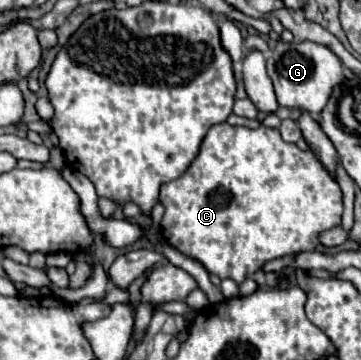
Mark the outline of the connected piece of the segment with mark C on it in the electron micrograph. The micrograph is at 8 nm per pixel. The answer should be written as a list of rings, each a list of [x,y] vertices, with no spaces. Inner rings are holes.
[[[228,123],[210,127],[186,173],[162,185],[160,203],[166,209],[160,221],[164,239],[186,257],[200,261],[208,273],[236,283],[260,271],[266,261],[316,249],[318,235],[340,225],[342,217],[342,191],[338,181],[324,169],[316,155],[310,149],[302,151],[294,143],[282,141],[278,129],[264,125],[258,129],[232,127]]]

